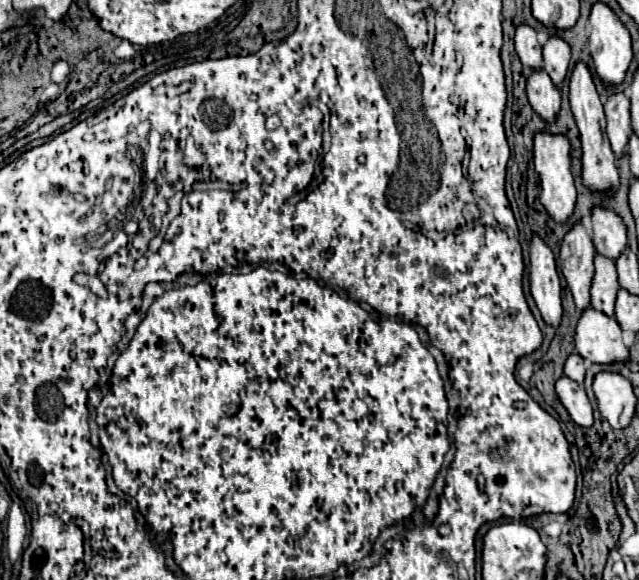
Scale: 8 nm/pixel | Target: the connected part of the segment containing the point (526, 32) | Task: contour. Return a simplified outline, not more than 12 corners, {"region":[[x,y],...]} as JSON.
{"region":[[528,25],[516,29],[516,55],[526,69],[542,67],[542,47]]}

